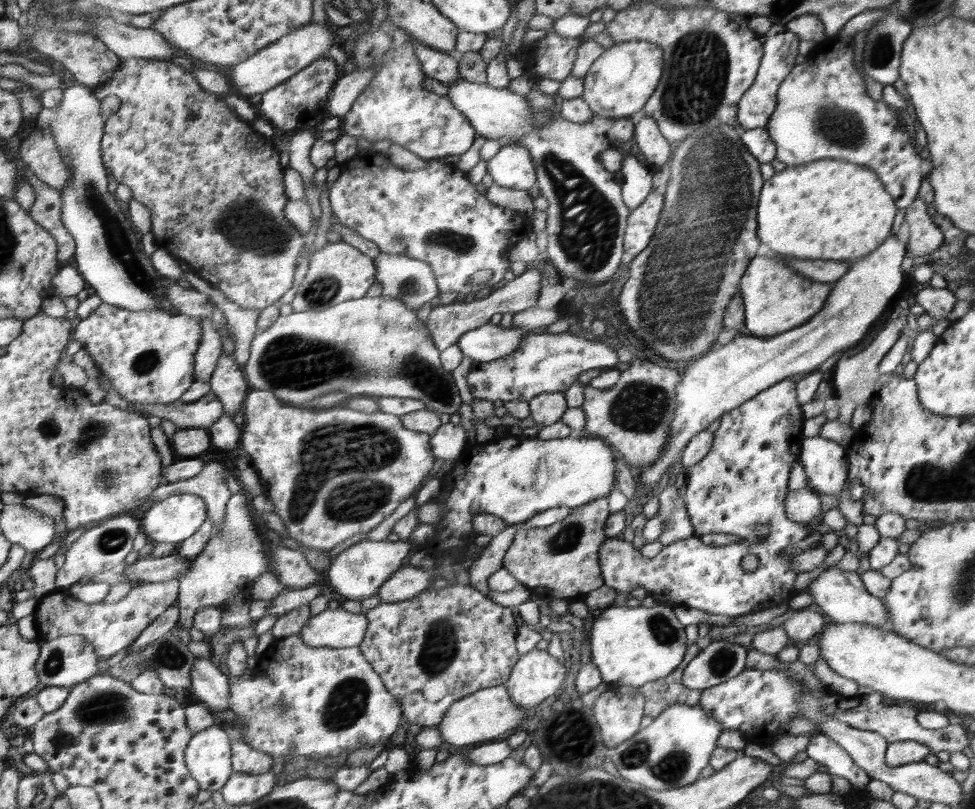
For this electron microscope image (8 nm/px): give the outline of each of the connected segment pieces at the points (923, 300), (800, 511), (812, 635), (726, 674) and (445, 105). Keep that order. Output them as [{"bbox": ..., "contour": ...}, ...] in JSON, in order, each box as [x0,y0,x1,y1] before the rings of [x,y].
[{"bbox":[916,288,958,323],"contour":[[[923,288],[916,295],[916,302],[924,307],[925,313],[930,314],[933,323],[946,320],[954,308],[958,299],[955,293],[947,288]]]},{"bbox":[787,488,820,523],"contour":[[[812,488],[788,491],[787,515],[798,523],[813,523],[820,516],[820,497]]]},{"bbox":[782,609,826,647],"contour":[[[803,609],[795,613],[792,618],[785,621],[782,627],[789,638],[792,638],[794,646],[802,647],[816,639],[826,622],[823,615],[814,610]]]},{"bbox":[682,639,746,690],"contour":[[[718,639],[688,663],[683,672],[682,684],[692,690],[711,689],[738,676],[746,665],[746,648]]]},{"bbox":[340,20,478,160],"contour":[[[390,20],[382,21],[376,30],[353,39],[347,48],[354,58],[354,70],[377,66],[373,77],[364,90],[357,96],[350,110],[340,117],[341,135],[368,140],[390,140],[414,152],[420,158],[430,160],[464,154],[477,137],[478,132],[471,122],[448,98],[436,94],[427,88],[415,46],[401,27],[396,27]]]}]

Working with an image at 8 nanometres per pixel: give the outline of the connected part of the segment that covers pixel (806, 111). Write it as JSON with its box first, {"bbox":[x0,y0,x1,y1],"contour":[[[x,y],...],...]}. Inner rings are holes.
{"bbox":[765,34,926,209],"contour":[[[839,34],[821,36],[806,57],[806,61],[795,65],[779,86],[775,111],[765,127],[776,145],[776,158],[788,166],[832,158],[870,167],[880,178],[884,178],[884,186],[892,190],[890,194],[899,207],[906,209],[918,196],[920,182],[924,180],[922,164],[926,164],[926,160],[914,152],[908,128],[900,126],[901,122],[898,122],[896,112],[888,108],[889,104],[884,99],[876,101],[868,96],[862,80],[865,72],[858,70],[854,64],[853,38],[842,38]]]}

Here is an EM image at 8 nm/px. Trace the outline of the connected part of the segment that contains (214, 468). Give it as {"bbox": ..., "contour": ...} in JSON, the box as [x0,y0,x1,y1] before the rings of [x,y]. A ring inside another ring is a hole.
{"bbox":[147,462,230,530],"contour":[[[219,462],[204,463],[202,472],[189,480],[182,480],[176,483],[167,483],[159,486],[147,498],[148,502],[160,502],[174,493],[192,493],[200,495],[205,499],[207,505],[207,518],[215,523],[214,530],[219,526],[225,517],[225,506],[230,498],[230,490],[226,484],[226,476],[230,475],[228,468]]]}

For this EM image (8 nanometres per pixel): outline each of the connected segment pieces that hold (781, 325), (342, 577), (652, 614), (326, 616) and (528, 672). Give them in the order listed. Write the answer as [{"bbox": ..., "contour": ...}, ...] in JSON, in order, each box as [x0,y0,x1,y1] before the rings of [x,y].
[{"bbox":[739,256,832,337],"contour":[[[756,256],[756,262],[751,262],[747,272],[743,274],[744,286],[739,285],[739,292],[742,292],[745,327],[754,337],[774,337],[805,325],[824,306],[832,290],[832,284],[810,282],[808,278],[794,274],[794,270],[778,258]]]},{"bbox":[325,539,413,600],"contour":[[[364,539],[340,552],[325,573],[330,594],[342,599],[363,600],[378,594],[387,580],[402,567],[402,560],[408,556],[413,544],[408,539],[399,541],[370,541]]]},{"bbox":[586,604,690,687],"contour":[[[668,604],[652,608],[642,605],[607,607],[586,635],[591,661],[600,671],[601,679],[608,685],[639,687],[668,676],[682,662],[686,648],[690,648],[686,644],[684,625],[674,614],[675,610]]]},{"bbox":[299,606,370,648],"contour":[[[339,606],[337,610],[327,609],[324,612],[320,612],[317,616],[311,616],[299,635],[308,646],[348,648],[359,646],[367,634],[369,624],[370,621],[368,616],[366,616],[366,612],[352,614],[352,612],[344,610],[343,606]]]},{"bbox":[504,648,566,709],"contour":[[[535,648],[520,657],[504,686],[512,701],[530,709],[538,706],[544,698],[556,694],[566,674],[562,663],[548,656],[544,650]]]}]

